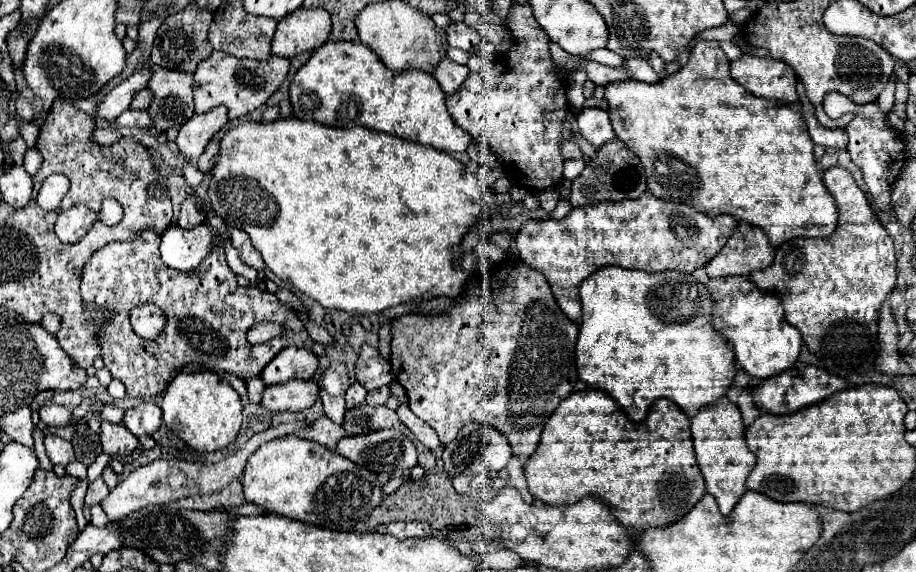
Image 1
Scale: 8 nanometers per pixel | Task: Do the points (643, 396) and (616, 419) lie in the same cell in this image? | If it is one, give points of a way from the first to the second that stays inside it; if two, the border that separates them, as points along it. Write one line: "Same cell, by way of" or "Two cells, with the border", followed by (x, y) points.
Two cells, with the border (606, 392), (608, 396), (616, 400), (616, 404), (626, 414), (628, 420), (635, 423), (645, 420), (649, 409), (656, 400), (668, 399), (671, 401)

